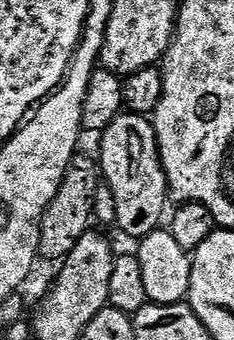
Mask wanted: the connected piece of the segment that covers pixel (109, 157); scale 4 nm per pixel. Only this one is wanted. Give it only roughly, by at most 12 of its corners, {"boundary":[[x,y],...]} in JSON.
{"boundary":[[118,115],[97,162],[114,226],[160,230],[169,188],[155,124]]}

